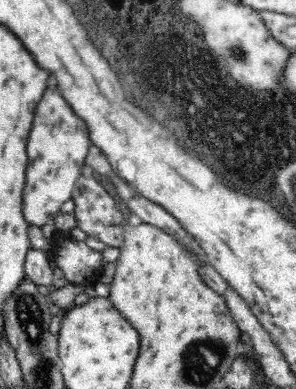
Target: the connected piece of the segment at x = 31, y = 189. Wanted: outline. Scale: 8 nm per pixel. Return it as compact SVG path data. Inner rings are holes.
M58 88L46 90L36 107L27 140L28 164L22 190L22 215L28 226L42 227L48 224L50 218L54 219L60 212L60 206L71 198L77 180L81 177L80 167L85 164L90 145L84 119L76 116Z

